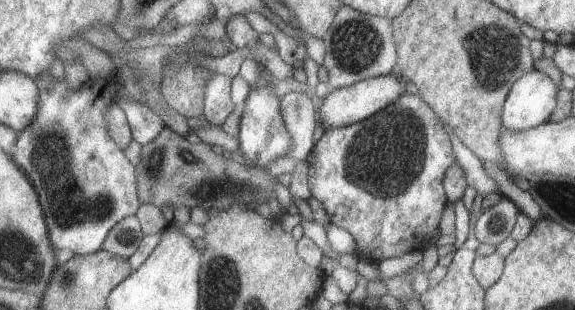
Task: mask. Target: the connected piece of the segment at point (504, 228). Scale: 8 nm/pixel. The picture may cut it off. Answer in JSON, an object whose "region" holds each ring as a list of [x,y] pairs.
{"region":[[[502,195],[502,200],[492,208],[483,210],[479,216],[474,232],[480,242],[498,246],[511,235],[520,214],[520,208],[507,196]]]}

